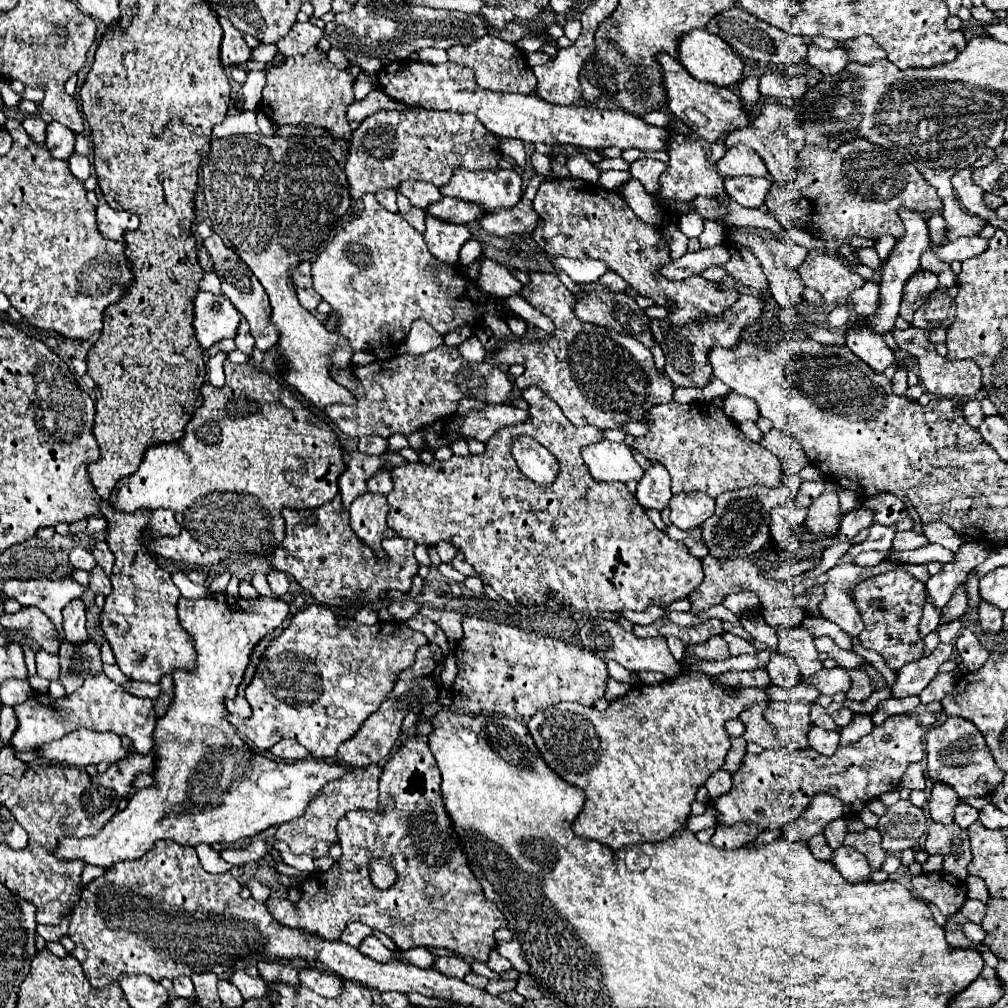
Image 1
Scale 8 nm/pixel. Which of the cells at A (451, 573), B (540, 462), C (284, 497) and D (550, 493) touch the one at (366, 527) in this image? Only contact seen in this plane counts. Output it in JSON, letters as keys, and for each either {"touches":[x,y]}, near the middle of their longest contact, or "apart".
{"A":"apart","B":"apart","C":"apart","D":{"touches":[386,517]}}

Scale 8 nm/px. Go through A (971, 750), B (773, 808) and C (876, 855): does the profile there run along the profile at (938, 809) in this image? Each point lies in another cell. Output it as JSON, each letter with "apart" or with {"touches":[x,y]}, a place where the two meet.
{"A":{"touches":[949,786]},"B":"apart","C":"apart"}

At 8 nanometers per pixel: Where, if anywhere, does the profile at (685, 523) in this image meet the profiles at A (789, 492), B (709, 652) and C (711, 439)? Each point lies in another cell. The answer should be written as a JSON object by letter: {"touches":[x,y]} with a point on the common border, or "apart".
{"A":{"touches":[711,514]},"B":"apart","C":{"touches":[695,491]}}

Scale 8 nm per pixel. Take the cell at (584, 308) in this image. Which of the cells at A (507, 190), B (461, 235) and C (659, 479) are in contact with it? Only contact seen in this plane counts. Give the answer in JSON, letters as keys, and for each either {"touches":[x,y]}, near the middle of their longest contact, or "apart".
{"A":"apart","B":"apart","C":"apart"}

